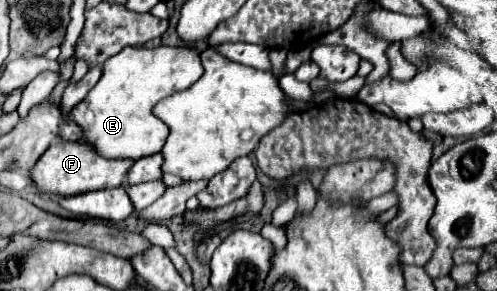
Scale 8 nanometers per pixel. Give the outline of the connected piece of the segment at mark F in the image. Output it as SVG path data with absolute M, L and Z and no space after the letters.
M54 140L50 148L38 158L34 168L28 170L30 182L38 196L78 196L84 192L94 192L102 188L116 188L124 182L132 160L108 160L96 154L86 142L62 144Z

